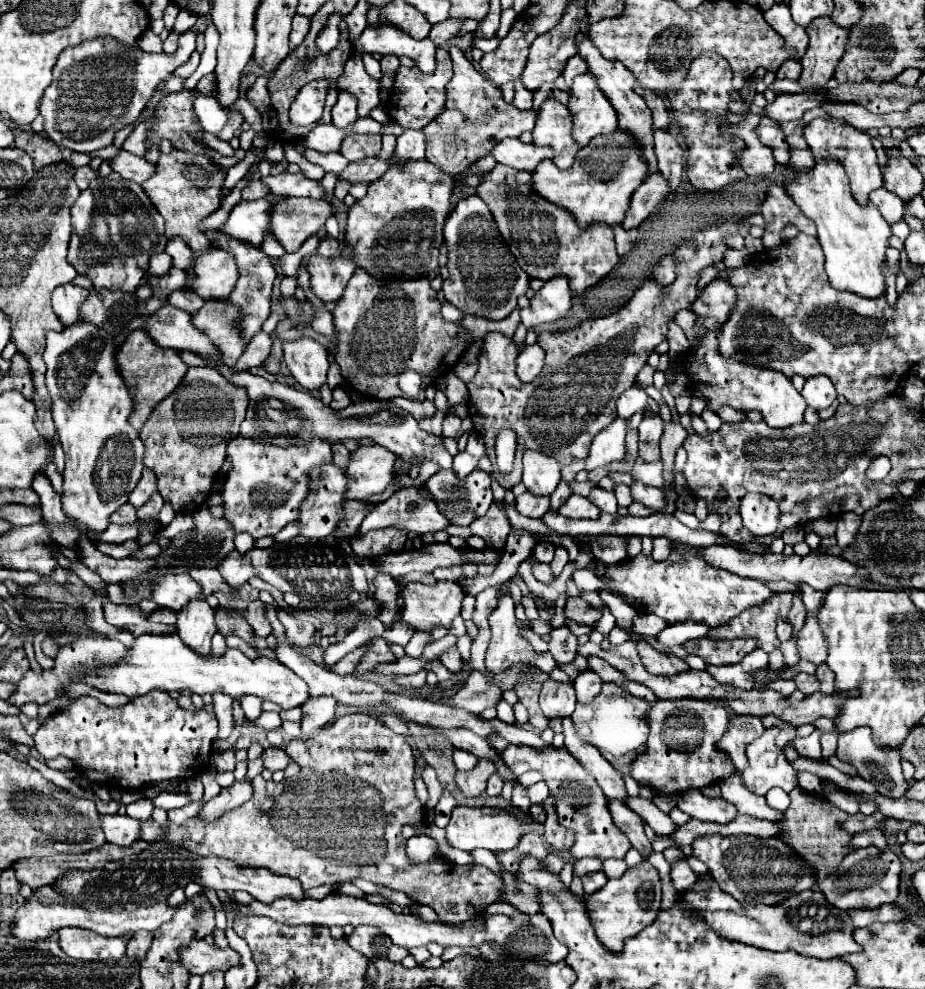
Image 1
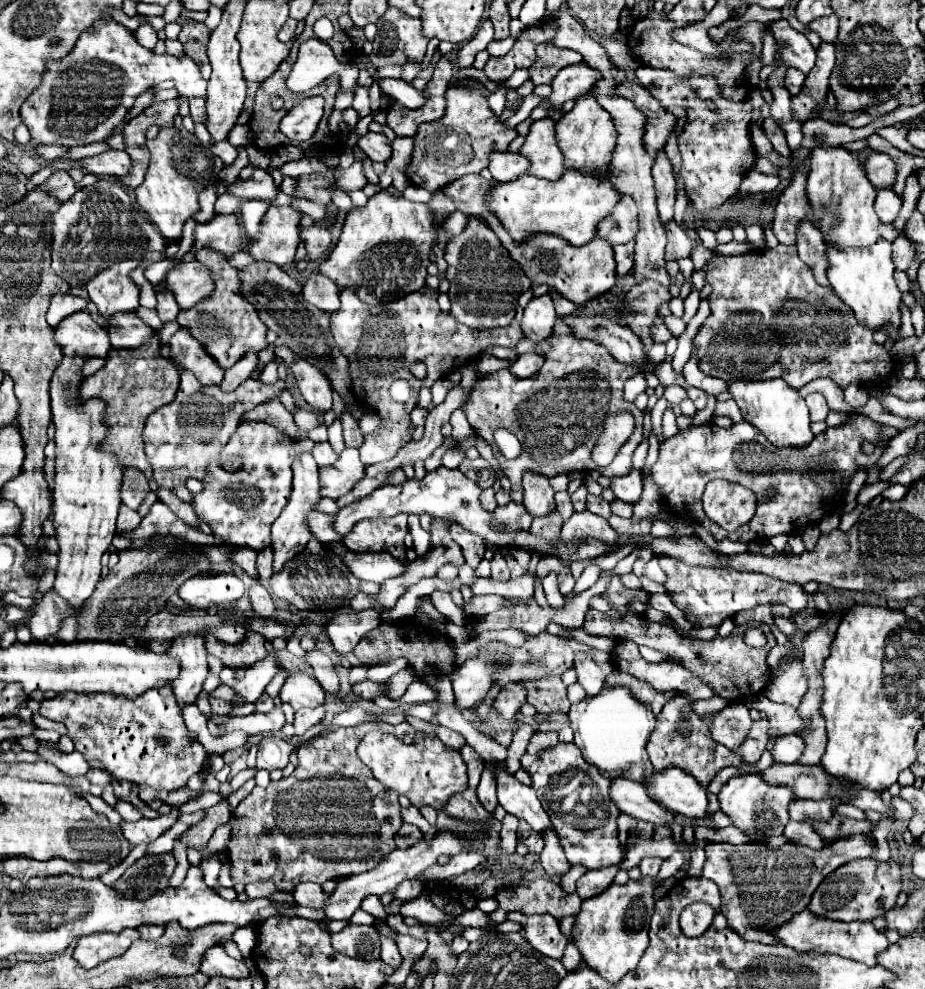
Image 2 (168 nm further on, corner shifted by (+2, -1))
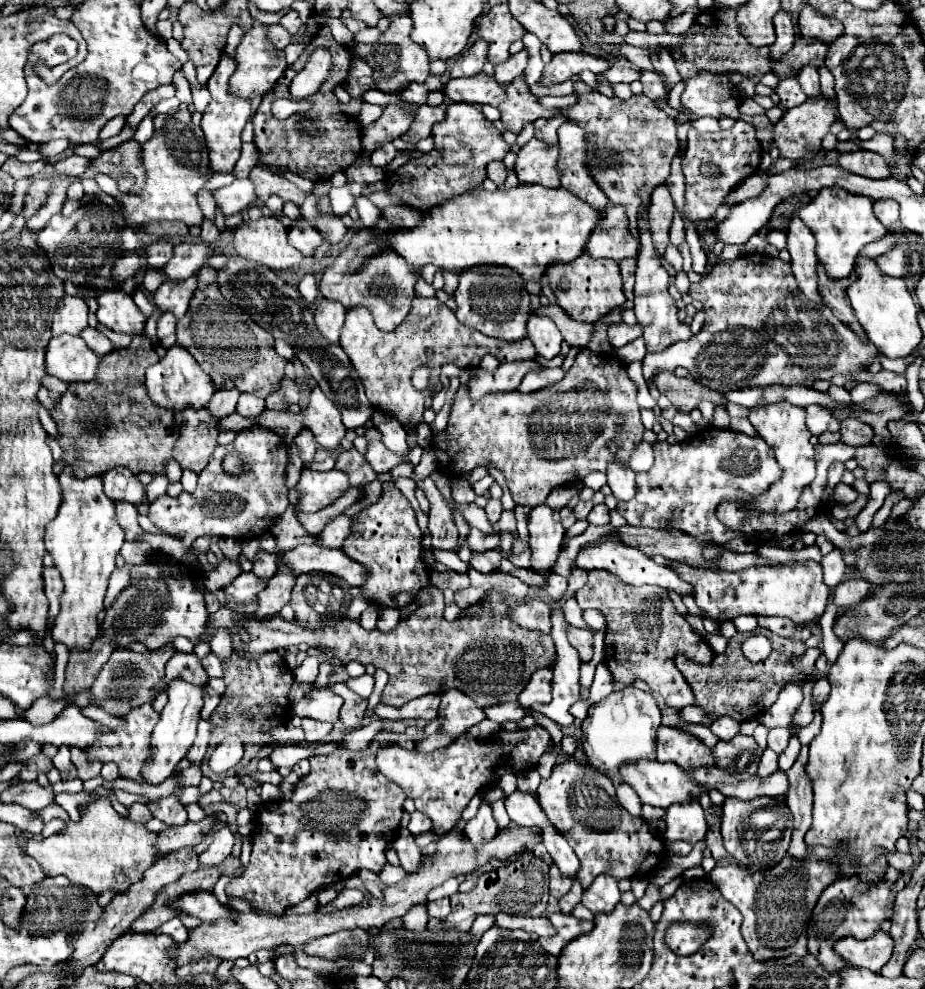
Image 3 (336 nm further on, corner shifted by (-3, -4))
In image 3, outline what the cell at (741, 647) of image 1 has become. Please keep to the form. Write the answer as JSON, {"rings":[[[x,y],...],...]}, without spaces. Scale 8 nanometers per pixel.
{"rings":[[[736,633],[730,641],[728,647],[722,655],[716,655],[712,659],[712,663],[702,665],[696,663],[684,655],[676,655],[674,663],[680,669],[680,673],[686,677],[686,681],[690,683],[690,687],[694,689],[696,695],[696,705],[704,707],[712,717],[716,719],[720,715],[732,715],[732,719],[754,719],[760,715],[760,711],[764,711],[766,707],[770,707],[776,701],[776,695],[780,693],[780,687],[784,687],[784,683],[788,681],[800,681],[802,677],[810,675],[810,671],[796,671],[794,667],[790,667],[786,661],[782,661],[782,657],[774,655],[768,657],[762,663],[752,663],[742,655],[742,641],[746,639],[746,633]]]}

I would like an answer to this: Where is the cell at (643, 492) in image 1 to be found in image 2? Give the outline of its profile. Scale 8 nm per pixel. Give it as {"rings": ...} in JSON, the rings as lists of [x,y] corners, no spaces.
{"rings":[[[631,470],[627,476],[611,478],[611,490],[619,500],[635,504],[643,492],[643,476],[639,470]]]}

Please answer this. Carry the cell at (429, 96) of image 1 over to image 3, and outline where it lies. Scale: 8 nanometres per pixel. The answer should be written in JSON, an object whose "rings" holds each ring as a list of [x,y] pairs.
{"rings":[[[442,103],[438,107],[426,107],[426,105],[420,107],[410,129],[402,135],[402,139],[408,143],[416,143],[420,139],[426,139],[430,135],[432,127],[444,119],[444,113],[446,113],[444,107],[446,107],[446,103]]]}

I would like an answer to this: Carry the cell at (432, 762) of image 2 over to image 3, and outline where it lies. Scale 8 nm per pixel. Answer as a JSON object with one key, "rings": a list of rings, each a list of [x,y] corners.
{"rings":[[[542,727],[518,729],[518,731],[500,731],[488,741],[488,747],[476,741],[472,735],[462,735],[452,745],[436,749],[432,753],[422,753],[418,749],[406,749],[400,743],[382,745],[376,753],[378,771],[390,781],[398,783],[406,797],[416,803],[416,809],[426,813],[434,823],[434,833],[448,833],[456,821],[462,817],[468,801],[482,791],[484,785],[496,781],[504,771],[520,773],[538,763],[540,755],[552,743],[550,735]]]}

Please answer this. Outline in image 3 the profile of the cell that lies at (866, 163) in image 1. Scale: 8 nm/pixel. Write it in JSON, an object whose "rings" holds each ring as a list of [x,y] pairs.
{"rings":[[[824,187],[822,191],[818,191],[818,195],[810,203],[798,209],[798,215],[800,219],[804,219],[804,223],[808,223],[808,227],[816,235],[818,261],[824,263],[828,277],[832,279],[848,277],[852,273],[852,267],[860,249],[866,243],[872,243],[888,233],[888,229],[874,215],[872,199],[850,193],[842,187]]]}

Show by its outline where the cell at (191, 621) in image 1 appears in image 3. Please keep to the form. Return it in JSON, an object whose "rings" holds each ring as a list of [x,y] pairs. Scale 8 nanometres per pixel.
{"rings":[[[176,677],[174,681],[170,681],[170,685],[168,685],[168,703],[162,711],[162,717],[160,717],[158,725],[154,727],[154,733],[152,733],[152,747],[156,751],[154,751],[152,763],[144,767],[144,779],[148,783],[158,785],[164,779],[168,779],[172,775],[172,771],[176,769],[176,765],[180,763],[180,759],[192,747],[192,743],[196,739],[196,725],[200,721],[200,709],[204,705],[202,695],[204,695],[204,685],[190,683],[182,677]]]}

